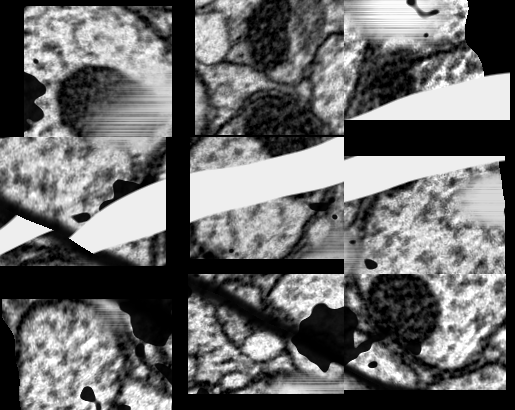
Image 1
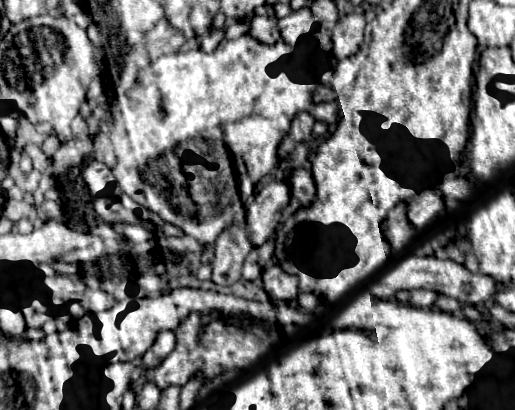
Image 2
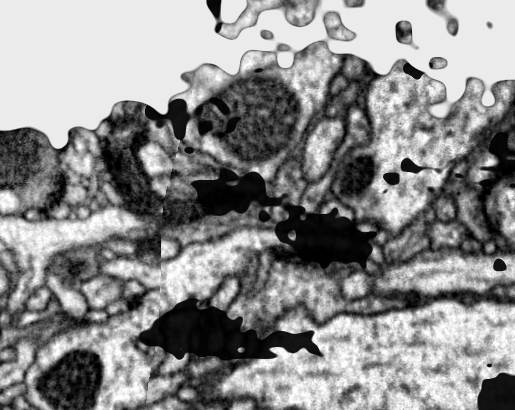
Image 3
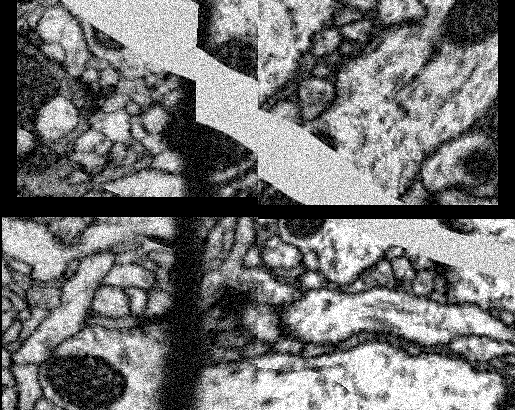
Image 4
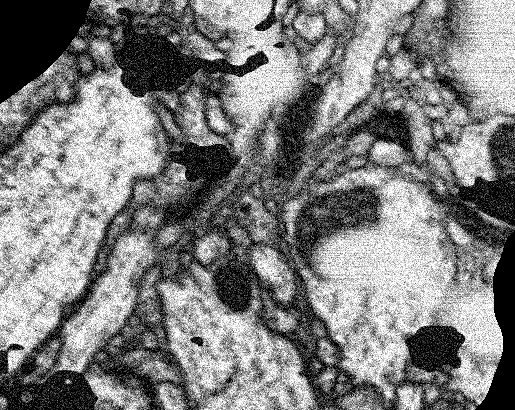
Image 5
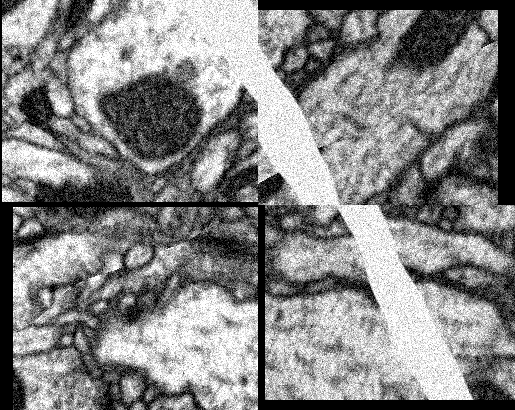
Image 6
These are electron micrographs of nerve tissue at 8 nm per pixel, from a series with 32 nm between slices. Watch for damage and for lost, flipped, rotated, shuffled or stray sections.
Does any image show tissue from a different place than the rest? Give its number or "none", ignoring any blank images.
1

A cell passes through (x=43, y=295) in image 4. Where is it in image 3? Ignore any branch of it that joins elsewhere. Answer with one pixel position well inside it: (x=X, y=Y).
(x=40, y=300)

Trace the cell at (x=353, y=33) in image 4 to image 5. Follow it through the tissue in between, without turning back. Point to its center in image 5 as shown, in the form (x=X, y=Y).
(x=323, y=381)

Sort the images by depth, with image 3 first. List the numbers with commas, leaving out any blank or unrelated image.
3, 2, 5, 6, 4

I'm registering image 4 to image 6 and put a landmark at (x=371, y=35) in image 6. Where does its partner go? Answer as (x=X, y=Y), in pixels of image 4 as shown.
(x=417, y=10)

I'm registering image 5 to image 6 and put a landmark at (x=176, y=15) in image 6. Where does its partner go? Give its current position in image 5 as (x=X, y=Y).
(x=420, y=295)

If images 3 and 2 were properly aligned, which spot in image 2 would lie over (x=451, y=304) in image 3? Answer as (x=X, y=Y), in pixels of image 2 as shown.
(x=357, y=338)

